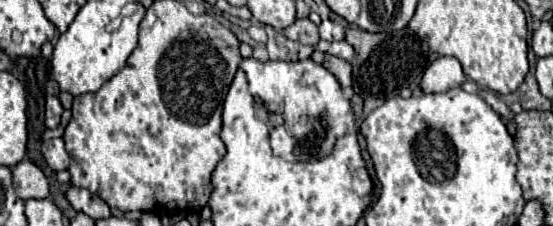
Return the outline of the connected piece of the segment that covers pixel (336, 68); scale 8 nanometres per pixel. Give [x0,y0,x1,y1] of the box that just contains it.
[312,50,352,90]

